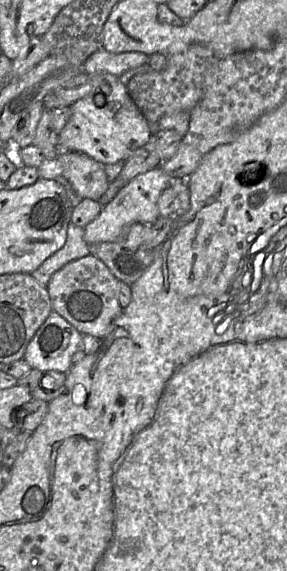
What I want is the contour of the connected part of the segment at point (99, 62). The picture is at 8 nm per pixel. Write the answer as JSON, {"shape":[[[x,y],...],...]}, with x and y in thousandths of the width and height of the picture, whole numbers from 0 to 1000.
{"shape":[[[355,84],[300,105],[289,124],[307,131],[380,128],[415,135],[460,119],[516,110],[516,105],[519,98],[495,91],[387,93]]]}

